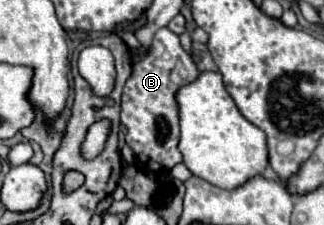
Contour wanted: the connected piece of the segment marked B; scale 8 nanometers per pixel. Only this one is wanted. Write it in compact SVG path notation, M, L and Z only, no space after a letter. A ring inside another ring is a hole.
M163 27L155 33L151 51L133 65L131 77L123 89L121 103L121 123L127 127L125 141L135 151L137 161L147 171L171 169L181 163L183 157L177 149L179 143L179 111L175 103L175 93L179 87L195 81L199 75L191 54L187 53L179 36Z

